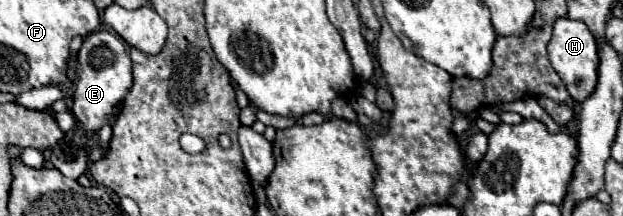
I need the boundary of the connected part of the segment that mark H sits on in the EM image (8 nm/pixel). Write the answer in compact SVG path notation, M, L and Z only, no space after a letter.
M557 19L553 25L553 37L549 41L549 57L551 57L551 65L557 71L557 75L561 77L561 81L565 83L567 91L571 93L571 97L577 103L583 103L597 85L597 69L599 69L599 45L595 41L595 35L587 29L587 25L583 21L575 21L575 19Z

